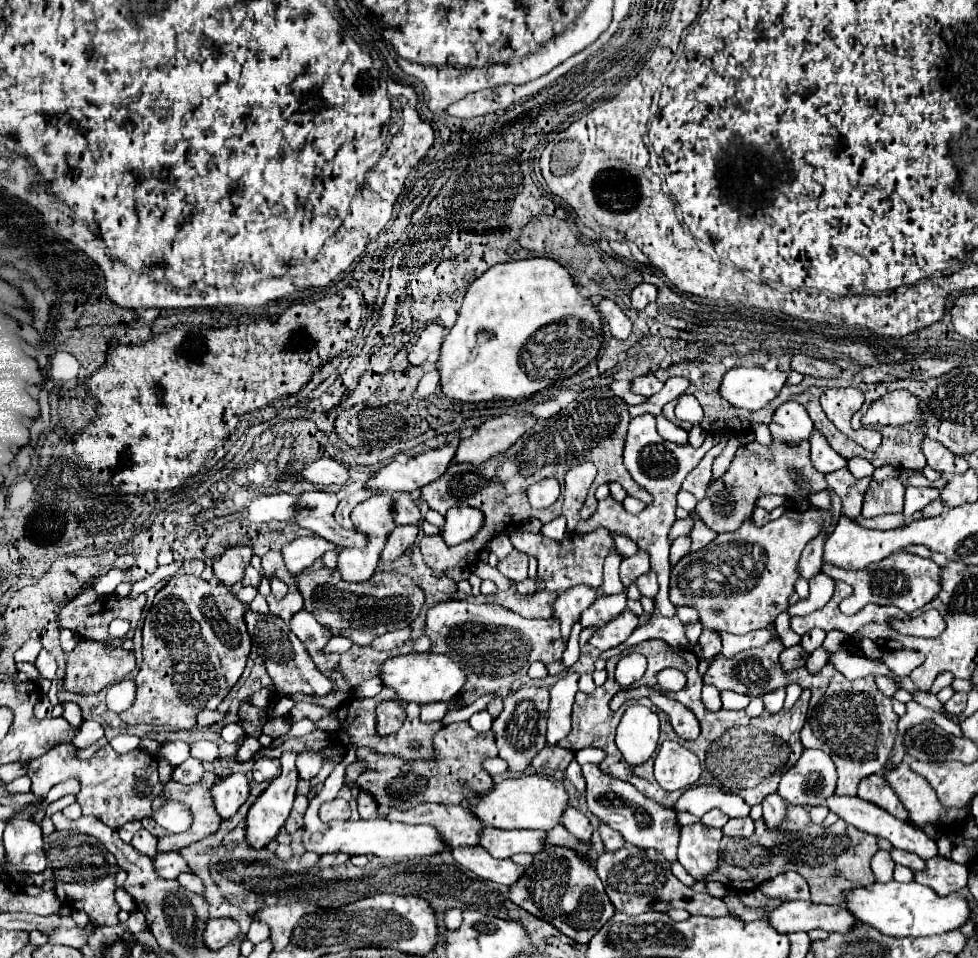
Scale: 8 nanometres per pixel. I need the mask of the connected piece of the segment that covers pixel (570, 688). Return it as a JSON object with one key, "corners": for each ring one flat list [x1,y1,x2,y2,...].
{"corners":[[578,672,562,676,552,688,550,688,550,708,548,708,548,744,556,744,570,732,570,714,574,696,578,692]]}

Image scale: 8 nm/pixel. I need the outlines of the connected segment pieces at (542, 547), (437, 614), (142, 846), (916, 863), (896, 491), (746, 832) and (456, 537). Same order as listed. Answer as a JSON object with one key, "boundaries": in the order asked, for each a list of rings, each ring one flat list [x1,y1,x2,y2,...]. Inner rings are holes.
{"boundaries":[[[598,528,598,532,588,532,582,536,568,536,562,542,544,538,542,534,526,534,518,529,510,534,510,540,516,550,524,554,534,554,538,560,538,580,544,582,550,592,564,592,576,584,586,584,598,588,602,584,602,566,608,554,616,552,614,542,606,528]],[[448,600,428,608,426,636,432,642,430,652,450,656,466,674,466,684,458,700,472,704,486,692,506,696,512,682,526,676,532,662,554,662,562,658,566,642,560,638,558,620,528,620,496,604,476,604,470,600]],[[140,828,132,838,132,846,146,856,156,856,156,842,158,840,150,832,146,832,144,828]],[[892,848,890,850,890,856,896,864,902,864,902,866,908,866,910,870,924,870,924,860,918,858,916,854,910,854,906,850,898,850,898,848]],[[898,478,884,482,870,482,870,488,864,496,862,516,874,518,884,514,902,514,904,508,904,486]],[[730,818,728,824,722,828,724,836,734,836,734,838,748,838,754,832,754,822,752,818]],[[456,506,448,510,445,520,446,526,440,530,444,536,444,542,448,546,456,546,478,534,478,530,482,528,484,514,476,508]]]}

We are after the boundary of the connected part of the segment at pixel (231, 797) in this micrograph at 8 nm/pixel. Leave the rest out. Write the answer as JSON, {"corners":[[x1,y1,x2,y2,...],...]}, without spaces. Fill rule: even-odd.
{"corners":[[232,774,232,776,224,776,220,778,214,788,210,788,216,812,220,818,230,818,238,812,238,808,244,804,244,800,248,798,250,786,244,774]]}

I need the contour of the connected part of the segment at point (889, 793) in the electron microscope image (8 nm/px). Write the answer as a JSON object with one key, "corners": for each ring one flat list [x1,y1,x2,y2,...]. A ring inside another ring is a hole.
{"corners":[[880,774,866,776,866,780,862,780,862,784,858,784,858,794,856,796,862,798,862,800,868,800,872,804,878,804,878,806,886,808,898,820,908,820,906,808,902,806,902,802,894,794,894,790,884,782,884,778]]}

